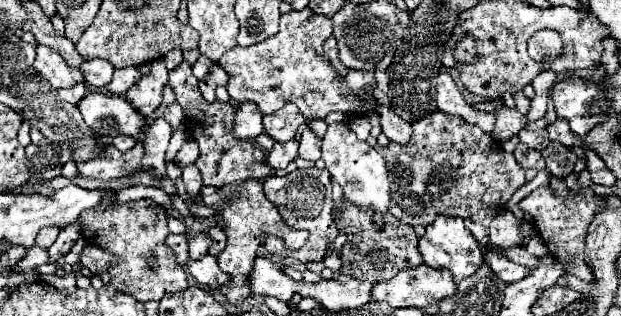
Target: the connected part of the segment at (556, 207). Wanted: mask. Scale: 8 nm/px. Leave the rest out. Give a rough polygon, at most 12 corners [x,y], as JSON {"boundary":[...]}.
{"boundary":[[587,170],[581,196],[557,200],[539,186],[519,202],[549,252],[591,282],[583,262],[587,228],[601,196]]}

